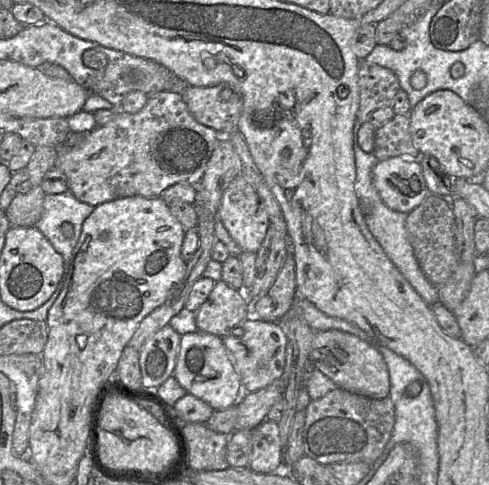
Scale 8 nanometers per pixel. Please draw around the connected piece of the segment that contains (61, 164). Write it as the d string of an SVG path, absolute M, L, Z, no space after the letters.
M162 91L148 96L146 105L139 112L130 114L121 110L116 110L114 117L109 122L97 126L90 132L86 133L82 141L76 143L74 146L58 147L58 154L54 168L57 168L66 176L69 191L79 201L95 207L108 201L129 196L159 197L165 189L176 183L197 185L200 182L207 163L221 135L214 129L204 126L195 120L179 92Z

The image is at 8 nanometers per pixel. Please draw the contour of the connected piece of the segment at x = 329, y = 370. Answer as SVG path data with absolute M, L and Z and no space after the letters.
M340 330L315 331L309 359L338 387L371 399L384 399L390 394L387 365L381 353L355 335Z

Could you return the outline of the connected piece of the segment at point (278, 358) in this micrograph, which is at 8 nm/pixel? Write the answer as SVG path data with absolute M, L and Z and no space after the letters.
M248 316L230 334L222 337L222 340L241 378L243 393L262 389L282 377L288 338L279 323Z

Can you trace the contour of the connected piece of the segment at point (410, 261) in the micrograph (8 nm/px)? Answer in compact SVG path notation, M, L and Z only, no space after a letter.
M353 136L353 148L355 154L355 192L359 199L359 207L362 212L365 223L381 245L386 255L408 280L415 291L421 298L430 306L439 301L437 287L429 282L421 270L419 263L414 255L412 246L410 245L409 237L406 229L406 219L408 214L394 211L390 209L379 196L373 183L372 171L375 165L379 162L378 158L372 153L366 153L358 144L358 137Z

